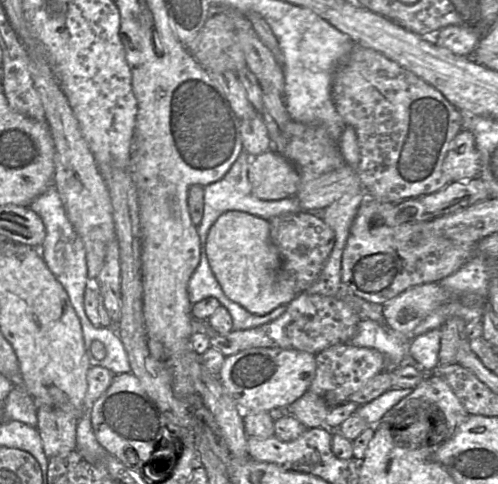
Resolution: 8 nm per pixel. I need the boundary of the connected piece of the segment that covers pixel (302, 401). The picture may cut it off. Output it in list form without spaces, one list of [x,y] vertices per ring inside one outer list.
[[[309,389],[290,406],[289,413],[296,417],[306,429],[317,428],[325,424],[330,410],[326,401]]]

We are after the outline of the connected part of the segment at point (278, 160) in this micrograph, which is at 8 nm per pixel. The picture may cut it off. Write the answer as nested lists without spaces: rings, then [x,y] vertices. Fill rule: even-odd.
[[[272,149],[250,161],[248,179],[253,195],[262,200],[294,197],[300,187],[296,167]]]

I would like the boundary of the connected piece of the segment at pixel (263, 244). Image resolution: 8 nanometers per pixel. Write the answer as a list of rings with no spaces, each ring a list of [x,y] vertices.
[[[241,211],[226,212],[210,228],[206,252],[224,293],[252,314],[268,314],[298,295],[295,282],[279,275],[281,257],[270,237],[269,221]]]

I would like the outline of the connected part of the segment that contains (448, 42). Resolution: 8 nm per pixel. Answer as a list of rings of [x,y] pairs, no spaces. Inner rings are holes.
[[[449,25],[442,28],[432,41],[456,55],[471,56],[480,40],[480,35],[470,28]]]

